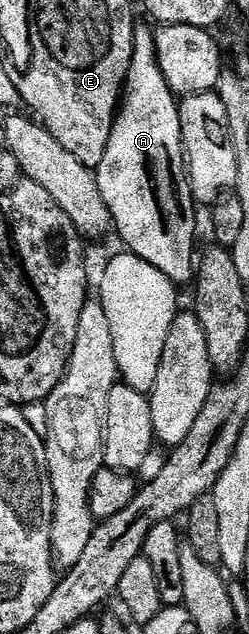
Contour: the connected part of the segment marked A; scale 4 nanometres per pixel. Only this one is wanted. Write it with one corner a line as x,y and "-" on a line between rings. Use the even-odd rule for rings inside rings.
137,25
134,29
134,53
122,95
102,165
94,168
98,189
102,189
102,201
106,201
112,214
115,234
120,234
121,241
128,246
125,248
131,254
154,265
154,269
162,272
171,283
191,284
194,279
192,250
196,247
198,204
192,197
192,184
188,181
184,138
180,128
180,105
170,85
166,85
166,77
162,77
162,69
156,60
156,31
153,28

